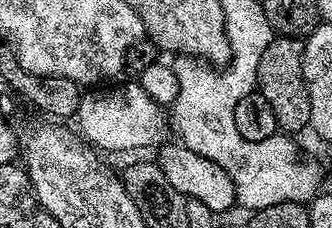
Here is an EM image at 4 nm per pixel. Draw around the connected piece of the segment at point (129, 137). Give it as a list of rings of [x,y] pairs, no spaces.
[[[137,82],[113,86],[98,86],[93,90],[83,91],[78,107],[77,131],[87,145],[95,149],[103,148],[106,152],[130,152],[133,148],[150,148],[161,145],[167,139],[168,116],[163,105],[157,104]]]

